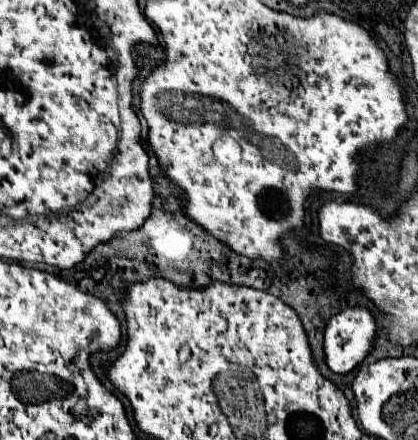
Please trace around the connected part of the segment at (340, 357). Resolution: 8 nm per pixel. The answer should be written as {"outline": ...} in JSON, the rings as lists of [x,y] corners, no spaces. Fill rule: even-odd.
{"outline":[[[348,306],[342,312],[334,314],[328,324],[326,324],[326,332],[324,332],[324,352],[326,352],[326,364],[330,370],[338,372],[338,374],[346,374],[352,368],[356,368],[374,348],[374,340],[376,340],[376,318],[372,316],[372,312],[366,306]]]}

